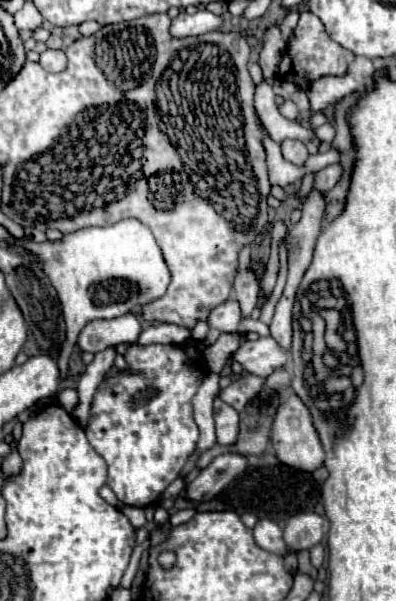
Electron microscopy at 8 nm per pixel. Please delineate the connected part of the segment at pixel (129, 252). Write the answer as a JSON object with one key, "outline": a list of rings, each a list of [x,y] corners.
{"outline":[[[134,218],[104,228],[72,232],[58,244],[36,244],[28,238],[18,244],[26,246],[36,256],[38,266],[46,272],[58,292],[66,320],[66,344],[62,352],[72,350],[72,342],[76,342],[84,324],[98,318],[110,320],[128,314],[136,310],[136,306],[164,296],[170,282],[170,272],[152,232]]]}

